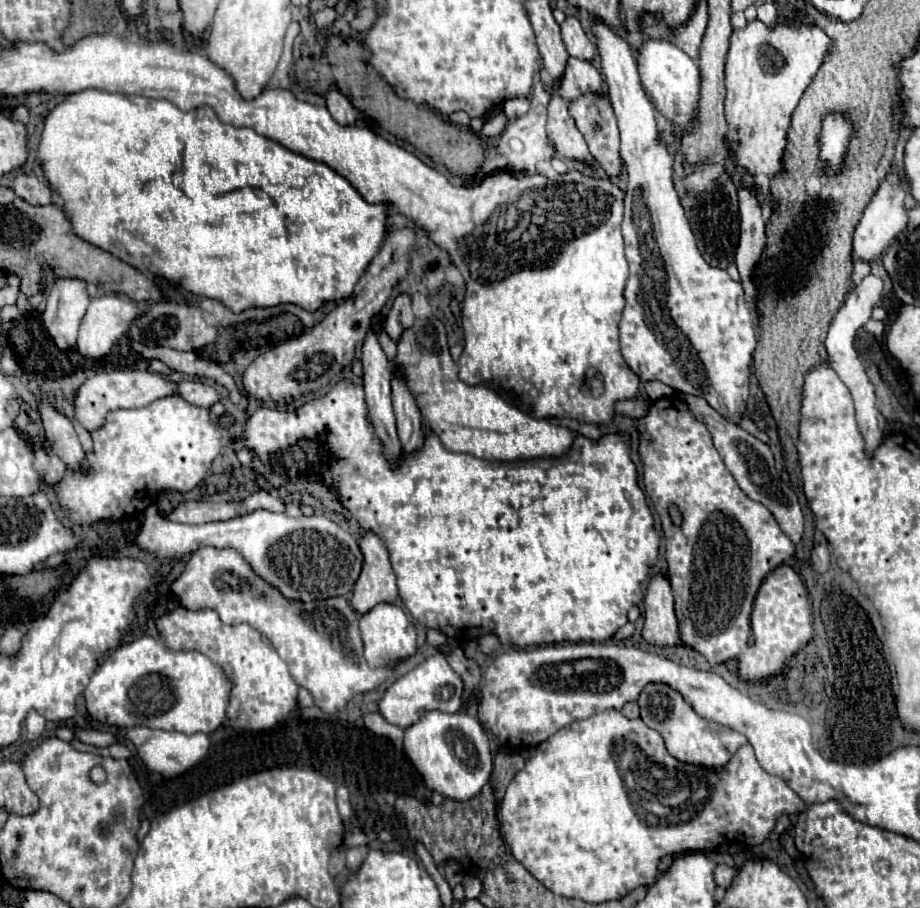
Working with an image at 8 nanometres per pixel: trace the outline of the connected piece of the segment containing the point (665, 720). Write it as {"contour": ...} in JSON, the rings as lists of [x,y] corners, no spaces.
{"contour":[[[649,684],[641,692],[637,702],[641,706],[641,720],[663,736],[669,754],[677,760],[705,766],[709,770],[721,770],[725,768],[729,758],[733,758],[733,754],[743,744],[747,744],[747,738],[743,734],[697,716],[693,708],[683,700],[683,696],[665,684]]]}

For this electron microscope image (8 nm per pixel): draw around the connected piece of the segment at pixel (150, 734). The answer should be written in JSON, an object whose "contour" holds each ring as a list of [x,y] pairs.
{"contour":[[[131,728],[127,732],[127,738],[137,746],[141,760],[145,762],[145,766],[153,772],[159,772],[167,778],[175,778],[185,774],[187,770],[191,770],[193,766],[197,766],[207,750],[209,750],[209,736],[207,734],[181,734],[181,732],[167,732],[167,730],[151,730],[151,728]]]}

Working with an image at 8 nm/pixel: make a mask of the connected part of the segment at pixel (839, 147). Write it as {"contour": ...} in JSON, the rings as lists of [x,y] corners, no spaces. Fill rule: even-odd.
{"contour":[[[829,114],[823,120],[821,130],[821,160],[827,162],[827,172],[833,174],[843,168],[843,156],[849,146],[849,138],[853,136],[853,124],[841,114]]]}

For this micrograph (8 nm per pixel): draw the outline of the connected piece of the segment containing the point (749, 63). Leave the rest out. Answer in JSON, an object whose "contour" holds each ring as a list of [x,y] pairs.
{"contour":[[[755,20],[745,30],[733,32],[725,64],[727,140],[735,152],[735,162],[749,174],[765,174],[767,178],[781,174],[791,114],[817,74],[829,46],[831,40],[821,28],[803,24],[793,28],[791,20],[783,20],[775,30]]]}

